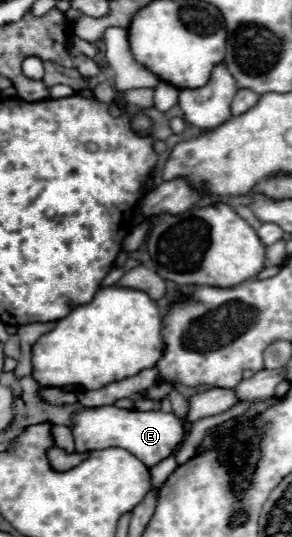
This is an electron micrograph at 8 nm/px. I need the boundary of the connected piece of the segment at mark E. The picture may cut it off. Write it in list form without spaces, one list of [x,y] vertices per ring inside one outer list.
[[[116,405],[104,407],[90,407],[72,413],[72,437],[76,443],[76,451],[94,451],[94,449],[108,449],[108,447],[122,447],[136,455],[146,467],[156,465],[158,461],[166,459],[172,449],[184,437],[184,425],[180,417],[172,411],[136,411],[136,409],[120,409]]]

